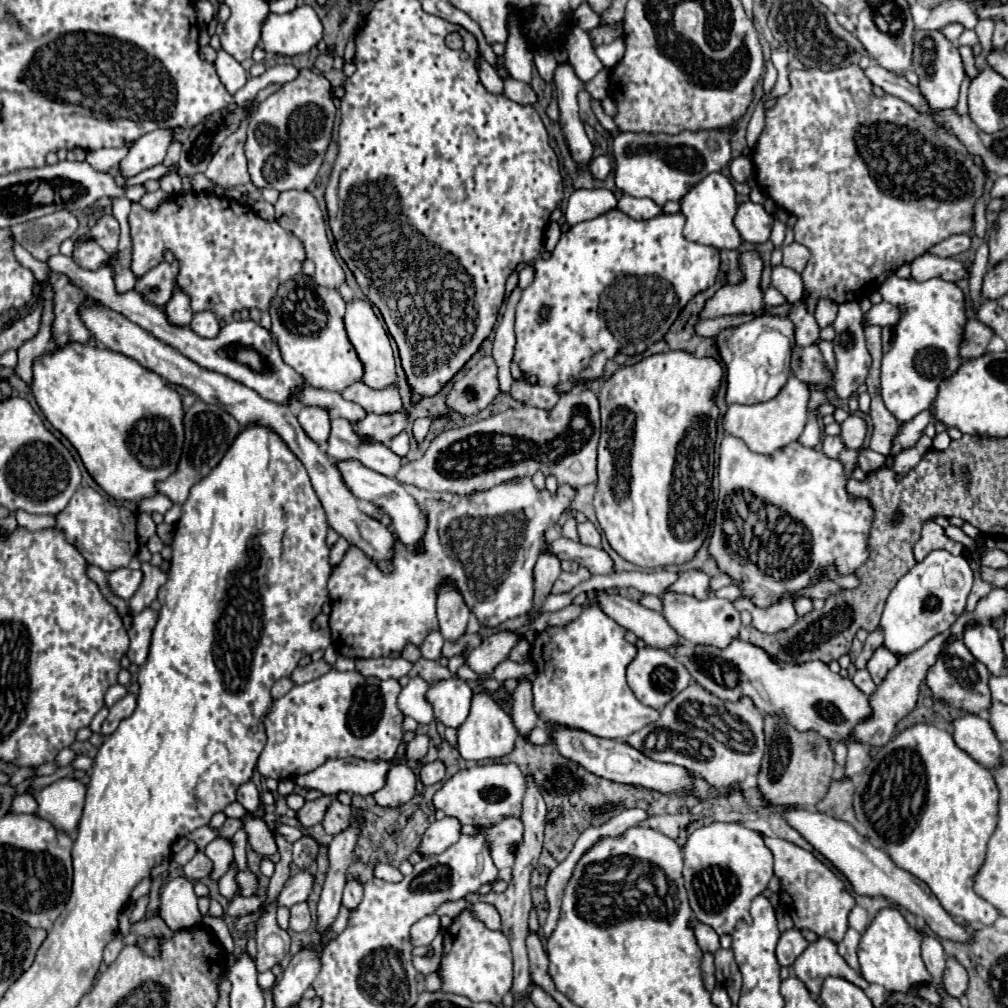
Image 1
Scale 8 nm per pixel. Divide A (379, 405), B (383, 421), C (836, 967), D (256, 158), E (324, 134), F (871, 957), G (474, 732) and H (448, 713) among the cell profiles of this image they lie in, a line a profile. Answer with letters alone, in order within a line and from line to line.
A
B
C
D E
F
G
H

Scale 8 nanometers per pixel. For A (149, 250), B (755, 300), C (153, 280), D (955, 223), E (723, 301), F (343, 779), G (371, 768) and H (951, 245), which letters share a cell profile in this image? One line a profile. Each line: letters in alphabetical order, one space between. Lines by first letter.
A
B E
C
D
F G
H

